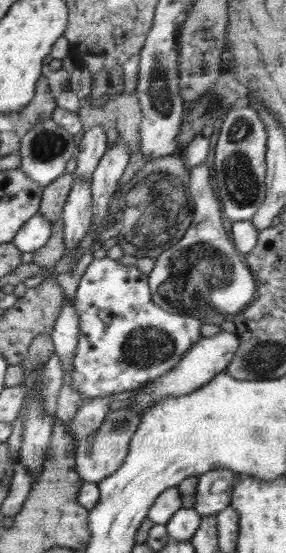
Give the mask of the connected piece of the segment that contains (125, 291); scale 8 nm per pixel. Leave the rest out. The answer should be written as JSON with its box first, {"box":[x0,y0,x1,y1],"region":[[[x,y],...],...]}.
{"box":[71,258,203,398],"region":[[[93,258],[77,285],[74,300],[79,315],[79,343],[73,355],[71,386],[86,398],[109,396],[158,380],[181,363],[193,344],[202,340],[203,321],[198,317],[167,312],[158,307],[151,295],[149,277],[134,265],[123,265],[119,260]]]}

